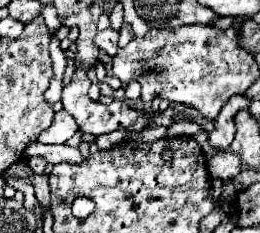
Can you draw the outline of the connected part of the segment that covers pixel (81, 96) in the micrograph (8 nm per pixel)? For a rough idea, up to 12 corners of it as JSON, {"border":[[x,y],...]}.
{"border":[[76,69],[62,105],[80,131],[126,129],[142,115],[124,101],[88,97],[90,79]]}

